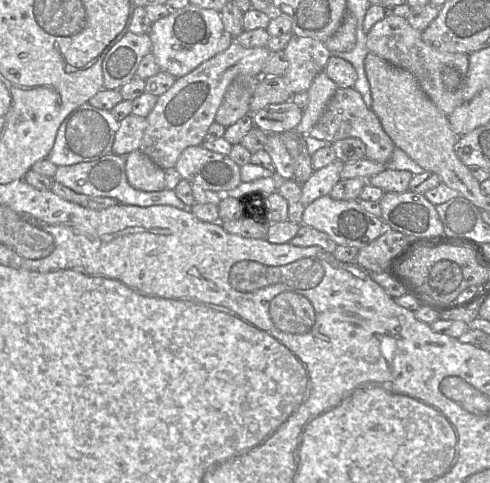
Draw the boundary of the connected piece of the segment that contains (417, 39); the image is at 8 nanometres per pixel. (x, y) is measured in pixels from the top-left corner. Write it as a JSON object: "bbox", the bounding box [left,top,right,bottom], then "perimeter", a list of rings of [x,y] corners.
{"bbox":[366,15,468,116],"perimeter":[[[386,15],[374,24],[366,33],[366,44],[369,52],[413,74],[425,94],[445,115],[449,116],[457,107],[465,103],[468,54],[446,52],[425,43],[422,39],[422,31],[414,29],[406,18],[394,15]]]}

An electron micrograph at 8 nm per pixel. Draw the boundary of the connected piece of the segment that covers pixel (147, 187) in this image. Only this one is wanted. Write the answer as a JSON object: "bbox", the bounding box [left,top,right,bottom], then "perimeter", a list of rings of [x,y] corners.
{"bbox":[125,151,165,192],"perimeter":[[[141,151],[126,156],[125,171],[128,183],[138,190],[156,192],[165,189],[165,171]]]}

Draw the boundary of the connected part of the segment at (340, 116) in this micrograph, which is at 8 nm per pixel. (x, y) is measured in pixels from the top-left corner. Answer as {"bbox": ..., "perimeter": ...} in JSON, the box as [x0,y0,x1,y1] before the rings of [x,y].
{"bbox":[310,88,395,164],"perimeter":[[[338,88],[328,102],[318,122],[310,130],[313,138],[325,141],[328,145],[345,139],[359,138],[366,146],[365,158],[387,164],[392,158],[395,145],[384,131],[379,118],[369,109],[361,94],[354,88]]]}

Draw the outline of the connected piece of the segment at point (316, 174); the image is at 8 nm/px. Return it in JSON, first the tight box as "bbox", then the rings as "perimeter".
{"bbox":[301,159,344,206],"perimeter":[[[337,159],[319,170],[314,170],[301,186],[302,204],[307,206],[317,198],[329,195],[333,186],[341,179],[343,167],[344,162]]]}

